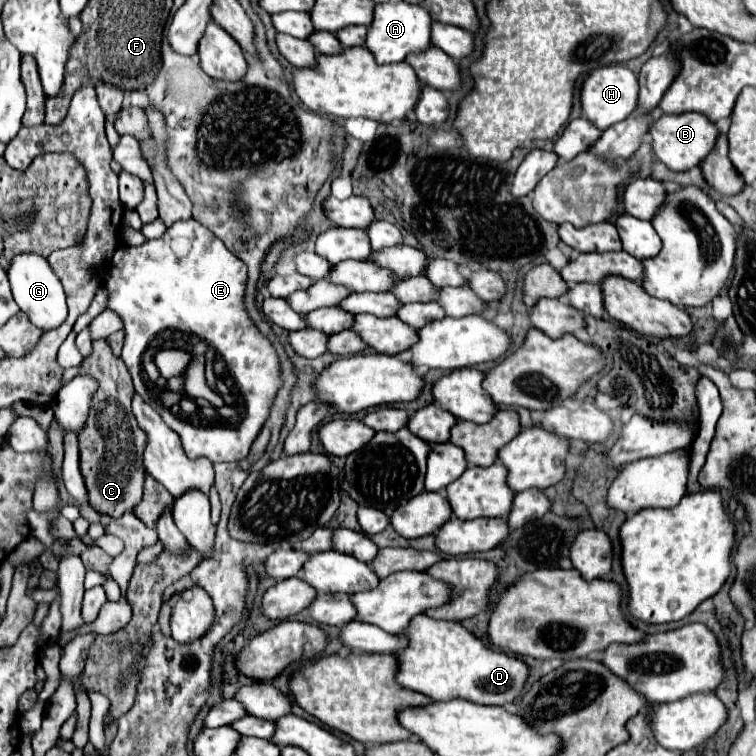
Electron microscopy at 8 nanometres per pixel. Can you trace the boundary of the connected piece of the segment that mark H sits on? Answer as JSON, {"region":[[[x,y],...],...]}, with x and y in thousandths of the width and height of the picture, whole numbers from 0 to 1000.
{"region":[[[808,85],[808,87],[798,87],[784,93],[769,111],[766,119],[766,130],[769,130],[769,143],[771,143],[771,153],[784,161],[792,172],[803,172],[806,167],[827,159],[843,140],[843,103],[840,98],[824,87],[824,85]]]}

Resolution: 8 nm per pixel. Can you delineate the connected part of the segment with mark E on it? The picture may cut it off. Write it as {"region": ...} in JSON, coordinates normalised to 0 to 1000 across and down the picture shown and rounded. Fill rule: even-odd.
{"region":[[[261,291],[247,294],[231,294],[218,304],[213,315],[192,317],[187,325],[160,325],[149,339],[149,354],[147,368],[139,373],[139,381],[144,386],[142,410],[149,410],[157,415],[163,426],[165,452],[160,474],[168,481],[179,519],[194,526],[194,532],[210,542],[213,553],[221,558],[226,569],[231,569],[239,577],[242,593],[250,606],[271,603],[279,611],[316,611],[327,603],[335,582],[340,579],[345,563],[351,561],[356,550],[358,532],[372,511],[372,492],[369,492],[369,474],[358,452],[343,442],[337,429],[329,423],[324,405],[321,405],[321,384],[327,373],[327,352],[271,299],[263,299]],[[247,442],[258,442],[261,447],[271,450],[276,455],[276,497],[282,495],[287,500],[287,519],[295,524],[298,534],[313,542],[311,558],[284,556],[279,548],[269,548],[266,540],[261,540],[255,548],[245,548],[237,537],[239,521],[226,519],[218,511],[218,503],[197,503],[192,487],[189,487],[189,468],[200,455],[226,455],[221,450],[247,450]]]}

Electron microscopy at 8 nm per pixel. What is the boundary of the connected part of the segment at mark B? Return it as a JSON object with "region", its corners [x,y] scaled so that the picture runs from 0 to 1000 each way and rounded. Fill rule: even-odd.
{"region":[[[903,148],[903,151],[874,151],[858,169],[858,177],[864,183],[864,204],[869,212],[874,212],[882,222],[903,228],[922,220],[946,193],[948,185],[948,167],[935,159],[930,151],[922,148]]]}

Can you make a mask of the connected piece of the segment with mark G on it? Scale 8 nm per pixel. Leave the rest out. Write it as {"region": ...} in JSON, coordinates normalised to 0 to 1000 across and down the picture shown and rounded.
{"region":[[[22,336],[15,344],[15,352],[9,360],[12,360],[15,386],[17,386],[20,399],[41,421],[41,426],[49,434],[65,437],[65,434],[75,434],[78,429],[83,429],[83,423],[89,421],[86,386],[83,386],[83,378],[78,373],[78,365],[67,357],[67,349],[57,339],[52,339],[52,336]]]}

